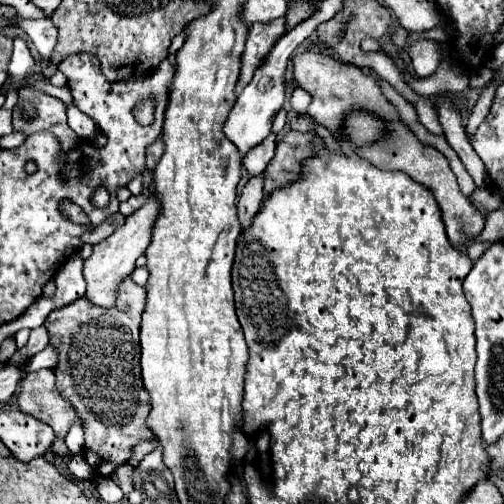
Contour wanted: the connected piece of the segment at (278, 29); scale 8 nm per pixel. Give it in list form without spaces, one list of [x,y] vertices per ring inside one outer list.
[[[279,17],[269,23],[253,23],[247,33],[245,41],[245,51],[241,53],[241,77],[239,83],[249,83],[257,65],[261,63],[261,57],[265,57],[275,41],[281,37],[285,31],[285,19]]]

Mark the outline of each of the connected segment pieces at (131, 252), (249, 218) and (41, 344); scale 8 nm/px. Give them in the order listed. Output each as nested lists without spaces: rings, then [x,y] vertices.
[[[153,193],[147,197],[143,207],[139,207],[133,215],[129,215],[125,219],[125,223],[111,237],[107,237],[105,241],[101,241],[99,245],[93,247],[91,257],[83,263],[83,275],[87,281],[87,293],[85,295],[91,303],[95,303],[99,307],[111,307],[115,303],[115,293],[117,293],[121,279],[133,273],[137,257],[141,257],[145,253],[145,249],[149,247],[151,229],[157,221],[159,213],[161,213],[161,203],[159,203],[157,193]]]
[[[257,175],[247,181],[247,185],[243,187],[243,195],[237,203],[237,217],[243,231],[249,229],[249,225],[253,223],[257,209],[261,209],[261,201],[263,201],[263,177]]]
[[[41,325],[41,327],[37,327],[37,329],[31,331],[27,345],[25,345],[23,349],[17,349],[17,353],[9,359],[9,363],[13,361],[13,363],[19,365],[25,357],[33,357],[35,353],[39,353],[39,351],[45,349],[47,345],[49,345],[49,331],[45,329],[45,325]]]

